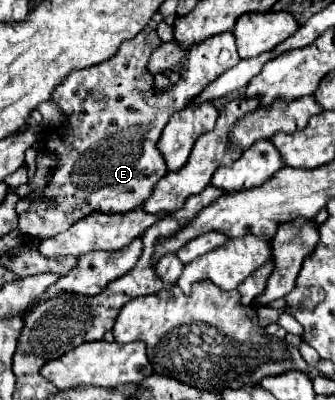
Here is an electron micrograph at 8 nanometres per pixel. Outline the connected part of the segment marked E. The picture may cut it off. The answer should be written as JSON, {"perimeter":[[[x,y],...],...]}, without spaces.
{"perimeter":[[[147,26],[135,38],[123,42],[115,56],[97,66],[71,72],[53,90],[53,102],[63,110],[65,122],[59,128],[43,130],[43,148],[45,152],[53,152],[57,156],[57,166],[43,192],[35,192],[31,198],[31,208],[21,214],[19,230],[25,236],[43,240],[65,232],[67,226],[73,226],[77,220],[81,220],[85,214],[91,214],[93,210],[127,212],[137,204],[145,202],[159,178],[167,174],[167,164],[157,148],[157,140],[171,114],[183,110],[189,100],[197,98],[217,76],[221,76],[225,70],[233,68],[241,60],[235,48],[235,36],[231,32],[215,34],[211,38],[205,38],[203,42],[197,42],[189,50],[181,68],[181,80],[177,84],[169,84],[165,90],[157,90],[153,84],[153,74],[147,70],[152,52],[161,44],[161,40],[153,32],[155,30]]]}

